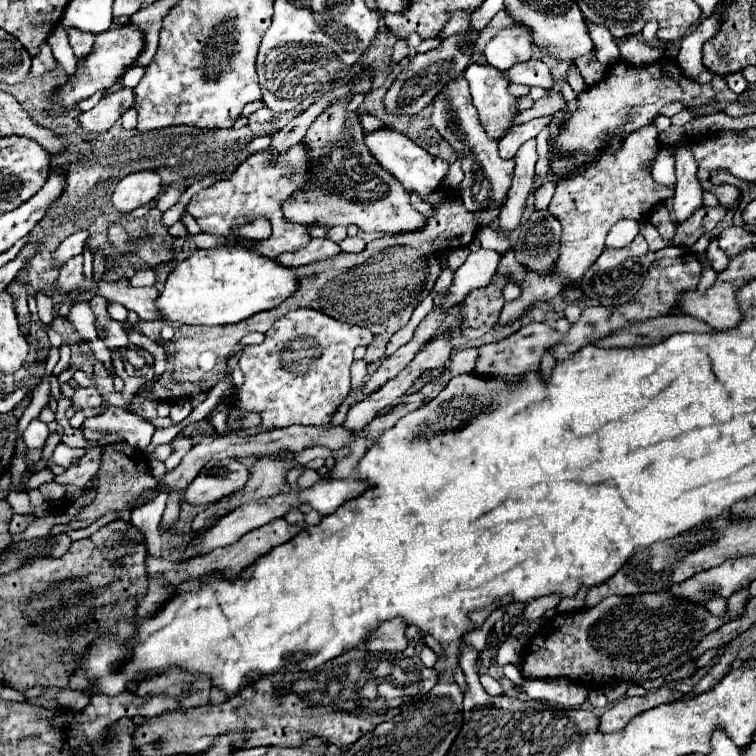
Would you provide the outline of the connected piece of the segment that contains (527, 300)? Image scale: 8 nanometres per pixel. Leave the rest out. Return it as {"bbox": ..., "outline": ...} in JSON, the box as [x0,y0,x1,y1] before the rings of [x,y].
{"bbox":[497,124,673,326],"outline":[[[649,124],[625,138],[617,154],[611,154],[607,150],[595,162],[581,168],[581,172],[575,172],[571,178],[557,182],[549,212],[555,214],[563,226],[559,256],[553,264],[553,270],[547,274],[525,268],[525,280],[519,284],[521,296],[517,300],[505,302],[497,326],[507,326],[521,320],[535,306],[535,302],[549,302],[551,298],[561,296],[567,286],[579,282],[585,270],[599,258],[601,250],[605,250],[605,236],[617,220],[645,220],[653,206],[673,196],[673,186],[657,184],[649,172],[649,162],[655,160],[659,150],[657,134],[659,130]]]}

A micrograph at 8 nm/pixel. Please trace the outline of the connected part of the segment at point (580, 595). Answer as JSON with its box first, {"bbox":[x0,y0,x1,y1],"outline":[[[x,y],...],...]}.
{"bbox":[557,588,589,613],"outline":[[[580,588],[579,592],[577,592],[577,595],[575,595],[573,598],[563,598],[559,605],[557,606],[557,609],[560,613],[564,612],[574,612],[582,610],[585,606],[584,600],[585,596],[587,596],[589,592],[588,588]]]}

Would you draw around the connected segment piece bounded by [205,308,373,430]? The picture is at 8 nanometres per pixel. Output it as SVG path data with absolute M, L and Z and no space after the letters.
M289 310L265 332L265 340L261 344L243 348L239 368L245 382L235 386L231 402L215 406L205 420L217 412L225 412L227 418L239 412L237 422L241 422L245 412L257 412L261 416L259 428L263 430L293 424L329 424L331 416L351 390L349 368L353 362L353 350L357 346L369 346L371 338L373 334L367 328L339 322L319 310Z

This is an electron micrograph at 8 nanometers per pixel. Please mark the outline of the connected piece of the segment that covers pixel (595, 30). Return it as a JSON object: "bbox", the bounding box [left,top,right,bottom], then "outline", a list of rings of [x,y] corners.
{"bbox":[589,26,621,66],"outline":[[[589,26],[589,34],[595,44],[599,62],[603,62],[605,66],[611,66],[621,58],[619,46],[617,46],[615,38],[609,34],[609,30],[605,30],[605,26]]]}

